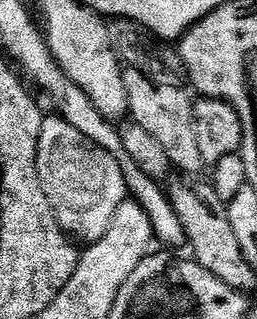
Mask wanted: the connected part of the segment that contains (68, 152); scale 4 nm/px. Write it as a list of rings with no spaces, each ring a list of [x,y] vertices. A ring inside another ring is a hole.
[[[58,115],[43,118],[37,143],[37,171],[59,226],[79,243],[101,239],[101,235],[109,231],[109,223],[113,223],[117,207],[121,207],[121,203],[129,197],[117,159],[113,159],[109,151],[97,147],[97,143],[85,139],[77,127]]]

